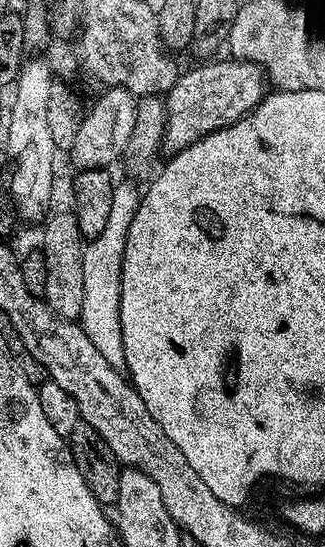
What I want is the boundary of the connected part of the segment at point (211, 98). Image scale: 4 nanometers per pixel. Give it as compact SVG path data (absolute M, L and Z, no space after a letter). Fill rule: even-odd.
M209 60L197 64L194 70L178 73L175 84L169 93L164 95L165 125L164 149L176 152L203 140L216 130L235 124L259 105L267 93L265 71L259 69L254 62L228 60L217 62Z

